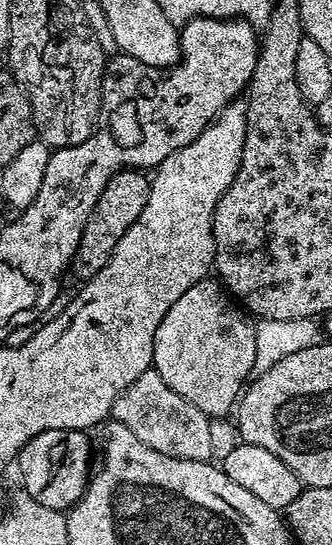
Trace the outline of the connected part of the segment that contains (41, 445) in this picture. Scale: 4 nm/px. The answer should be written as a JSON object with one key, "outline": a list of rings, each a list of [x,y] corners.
{"outline":[[[48,429],[35,435],[19,454],[20,488],[43,507],[68,511],[85,493],[89,484],[89,436],[80,429]]]}

